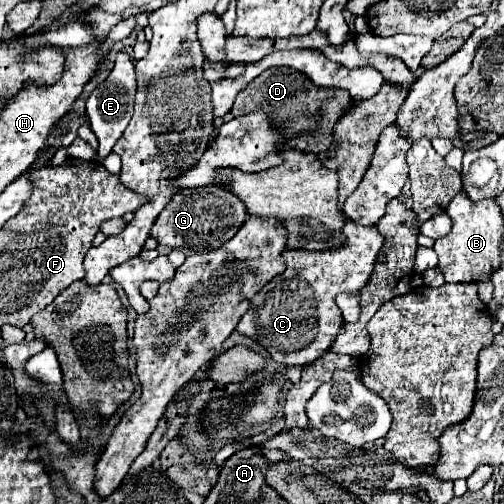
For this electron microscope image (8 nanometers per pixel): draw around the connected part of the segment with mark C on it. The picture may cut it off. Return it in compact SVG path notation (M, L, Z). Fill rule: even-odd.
M345 221L343 233L345 243L327 253L285 249L281 257L287 269L253 297L251 307L237 323L237 333L255 337L277 363L303 367L319 359L343 325L341 311L335 305L337 293L359 291L373 273L377 253L383 245L379 231L375 227L363 227L357 221Z

